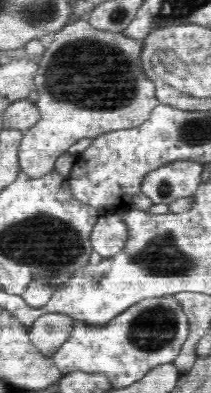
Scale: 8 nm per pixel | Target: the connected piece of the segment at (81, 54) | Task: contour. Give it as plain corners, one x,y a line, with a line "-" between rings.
83,17
70,21
51,40
40,59
35,76
35,87
39,94
36,106
41,117
34,127
23,132
19,145
19,170
24,170
33,179
40,179
46,172
54,170
55,161
79,139
139,127
160,104
156,97
156,87
141,66
143,42
121,33
93,29
88,18

